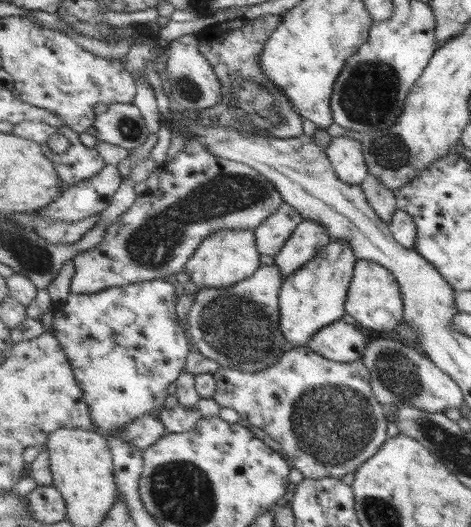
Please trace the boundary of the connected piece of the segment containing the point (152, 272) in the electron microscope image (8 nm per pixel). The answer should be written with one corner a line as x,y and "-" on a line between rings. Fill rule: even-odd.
192,138
189,143
163,168
159,169
159,187
156,191
138,197
136,203
106,229
103,241
96,247
74,257
76,272
72,279
72,292
91,294
109,288
123,288
128,283
165,279
186,269
188,261
198,247
216,231
226,229
258,228
272,213
279,210
284,200
267,177
245,163
213,155

